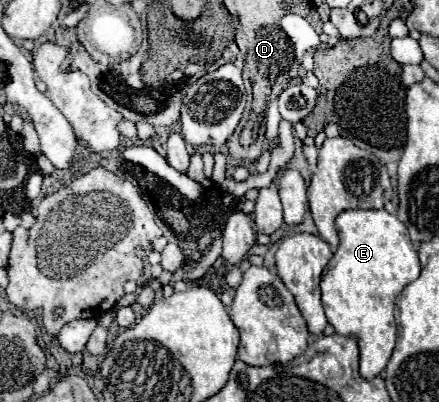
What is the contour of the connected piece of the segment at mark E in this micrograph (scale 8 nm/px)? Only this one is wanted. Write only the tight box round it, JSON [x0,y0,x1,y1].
[320,209,420,379]

